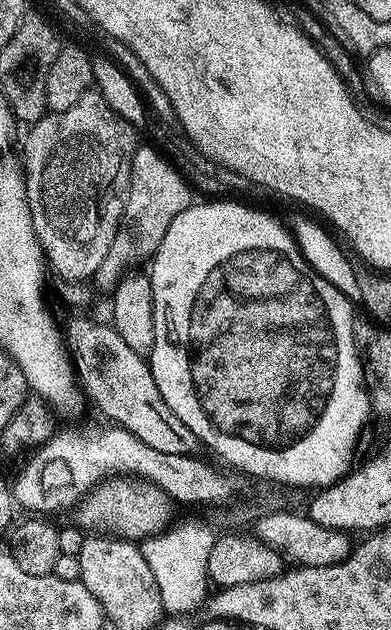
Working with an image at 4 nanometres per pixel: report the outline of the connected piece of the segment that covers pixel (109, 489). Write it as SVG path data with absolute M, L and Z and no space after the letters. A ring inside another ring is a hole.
M120 477L99 486L88 500L77 508L77 522L86 529L97 529L99 532L113 533L131 541L141 541L151 535L157 535L167 526L166 505L168 498L155 483L129 481Z

